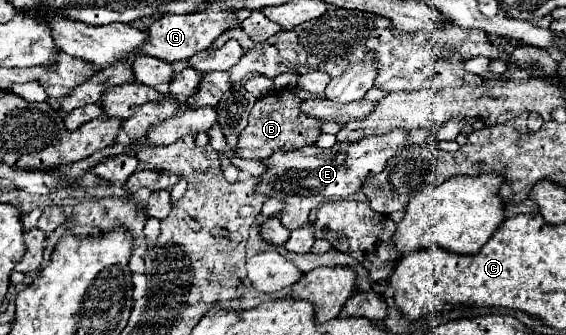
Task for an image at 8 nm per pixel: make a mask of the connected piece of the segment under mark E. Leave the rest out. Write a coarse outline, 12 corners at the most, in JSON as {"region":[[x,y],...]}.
{"region":[[408,132],[264,160],[258,192],[284,198],[292,232],[312,208],[356,194]]}

